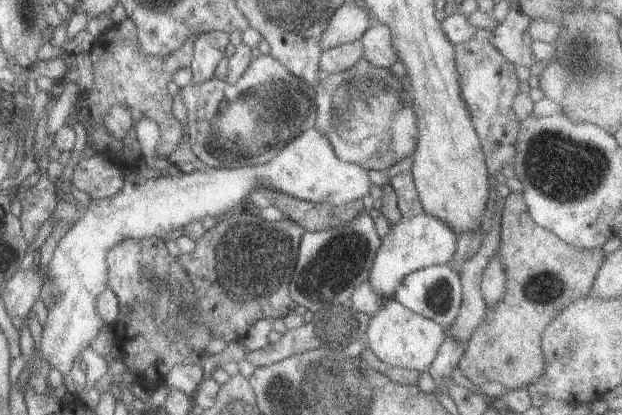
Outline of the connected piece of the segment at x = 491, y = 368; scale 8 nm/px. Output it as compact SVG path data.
M515 191L503 198L496 254L505 274L505 292L491 310L484 311L483 320L466 342L457 366L467 381L477 387L495 381L506 389L526 389L545 368L540 350L541 330L561 308L586 296L605 252L600 248L575 248L537 226L528 215L520 192Z

